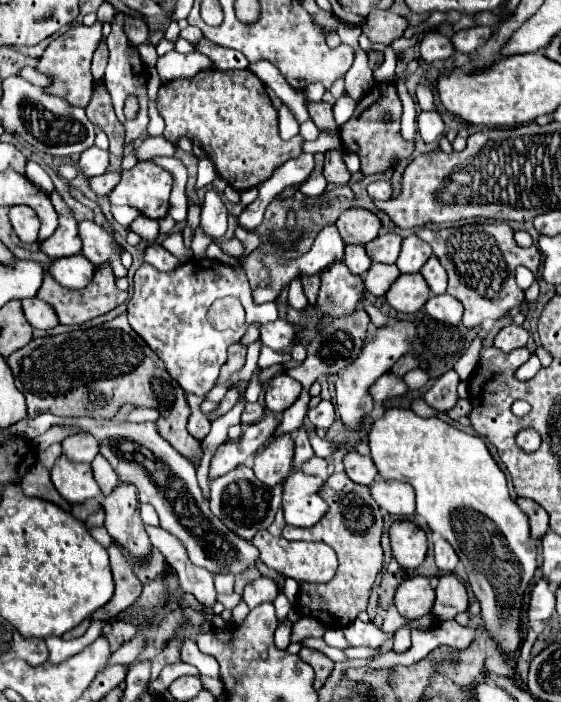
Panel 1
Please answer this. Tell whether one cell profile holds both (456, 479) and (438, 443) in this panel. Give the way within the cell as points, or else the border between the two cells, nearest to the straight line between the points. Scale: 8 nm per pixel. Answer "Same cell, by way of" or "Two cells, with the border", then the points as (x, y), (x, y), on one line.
Same cell, by way of (447, 463)

